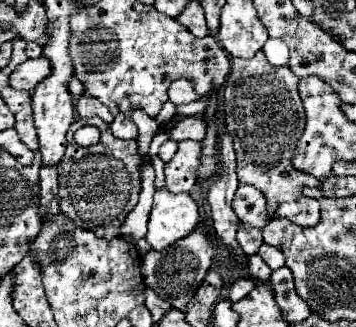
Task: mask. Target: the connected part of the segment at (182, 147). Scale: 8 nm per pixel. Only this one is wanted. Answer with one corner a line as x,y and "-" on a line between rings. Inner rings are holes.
180,142
178,152
166,164
166,188
174,194
190,192
198,182
198,168
202,162
202,144
200,142

